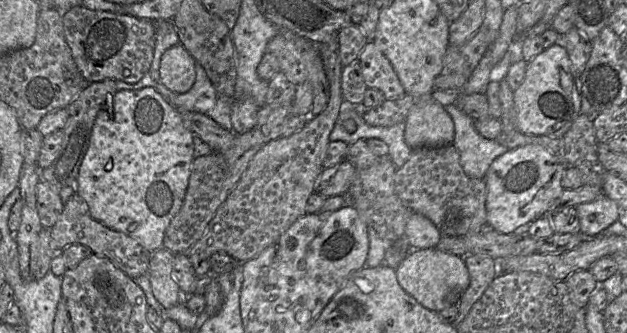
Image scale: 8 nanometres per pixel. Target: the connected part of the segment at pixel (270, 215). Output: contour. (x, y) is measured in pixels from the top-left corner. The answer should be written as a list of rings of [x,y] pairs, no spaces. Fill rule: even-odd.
[[[337,35],[319,44],[319,53],[329,86],[326,107],[319,115],[308,117],[300,131],[267,142],[253,156],[203,236],[188,251],[198,280],[210,275],[210,257],[214,253],[224,252],[239,263],[251,260],[269,246],[276,246],[280,236],[307,213],[307,200],[314,192],[316,180],[323,169],[329,135],[344,100],[341,88],[343,66],[339,59]]]

